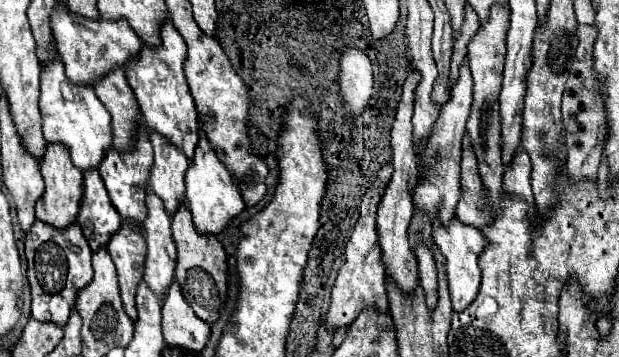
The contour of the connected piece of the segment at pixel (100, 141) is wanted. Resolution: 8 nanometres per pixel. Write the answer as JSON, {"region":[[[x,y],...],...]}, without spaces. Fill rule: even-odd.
{"region":[[[56,56],[52,66],[42,68],[40,74],[40,112],[42,112],[42,130],[44,130],[44,138],[48,142],[54,144],[64,144],[70,150],[72,162],[76,168],[80,168],[82,172],[94,170],[100,166],[100,162],[104,160],[106,152],[112,148],[112,126],[110,126],[110,114],[104,108],[104,104],[96,98],[94,90],[90,86],[70,86],[74,96],[72,98],[64,98],[62,92],[62,84],[66,84],[66,76],[64,76],[64,64],[62,60]]]}

